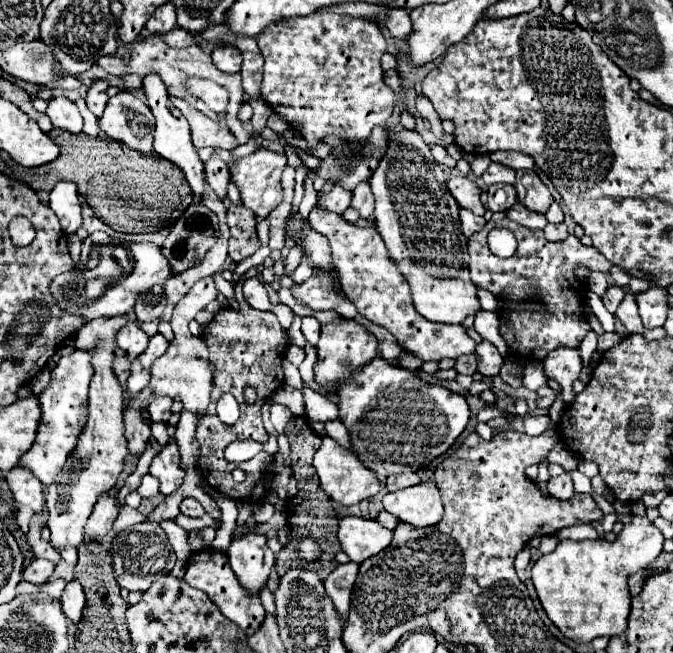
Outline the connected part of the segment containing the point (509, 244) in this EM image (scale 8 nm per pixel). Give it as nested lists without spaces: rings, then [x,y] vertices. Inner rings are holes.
[[[495,228],[488,235],[491,252],[499,257],[510,257],[517,249],[517,241],[513,232],[507,228]]]

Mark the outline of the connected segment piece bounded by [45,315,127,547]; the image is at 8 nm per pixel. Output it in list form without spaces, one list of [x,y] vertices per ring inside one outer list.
[[[113,317],[113,319],[93,319],[85,327],[79,329],[75,349],[89,351],[93,357],[95,375],[89,387],[89,415],[83,435],[71,457],[67,457],[67,465],[63,465],[59,477],[55,477],[53,485],[45,489],[45,503],[49,509],[47,527],[51,531],[51,543],[59,545],[81,545],[83,543],[83,525],[93,511],[97,497],[109,491],[119,473],[123,471],[123,459],[127,455],[127,441],[123,437],[123,389],[117,383],[117,377],[111,369],[113,363],[113,349],[115,349],[115,335],[127,323],[127,317]]]

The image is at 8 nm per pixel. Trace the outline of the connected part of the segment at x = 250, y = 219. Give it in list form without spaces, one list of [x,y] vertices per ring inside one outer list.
[[[233,205],[229,207],[227,213],[227,225],[231,229],[231,239],[229,239],[229,257],[235,261],[241,261],[249,255],[253,255],[261,243],[257,239],[257,217],[251,213],[245,205]]]

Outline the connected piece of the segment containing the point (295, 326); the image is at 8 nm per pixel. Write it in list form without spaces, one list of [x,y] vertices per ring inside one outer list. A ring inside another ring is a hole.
[[[294,315],[294,322],[291,324],[291,327],[287,331],[290,342],[302,348],[305,348],[305,338],[301,331],[301,317]]]

